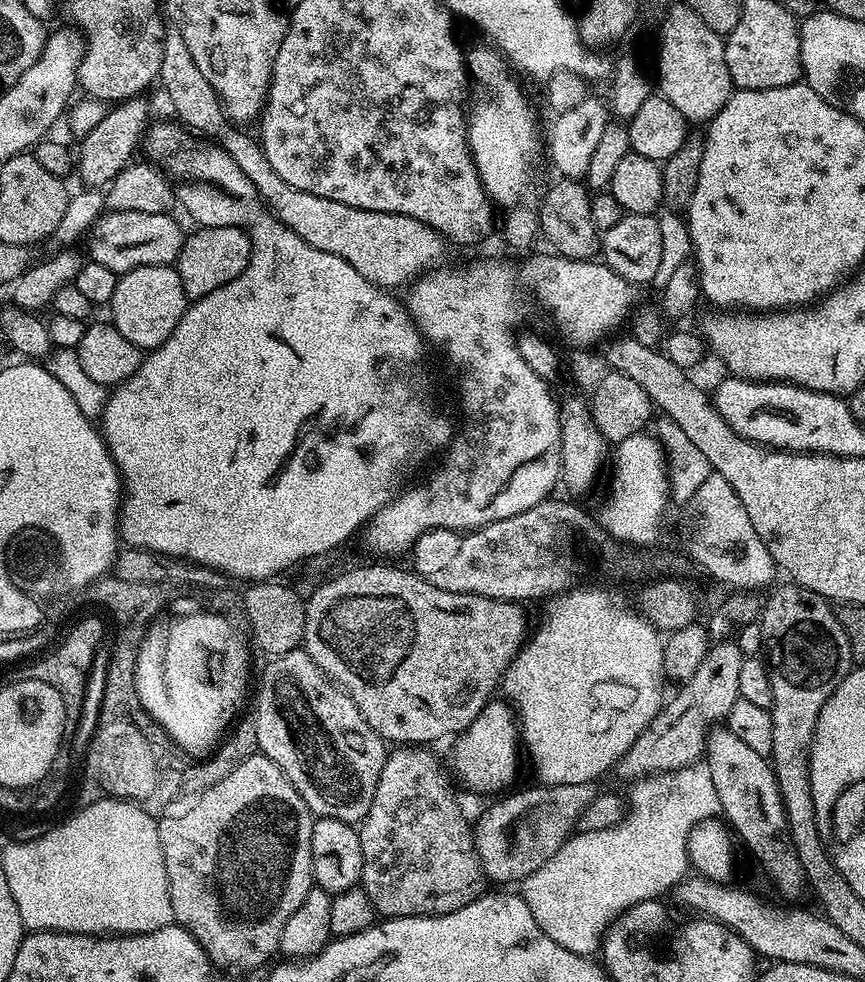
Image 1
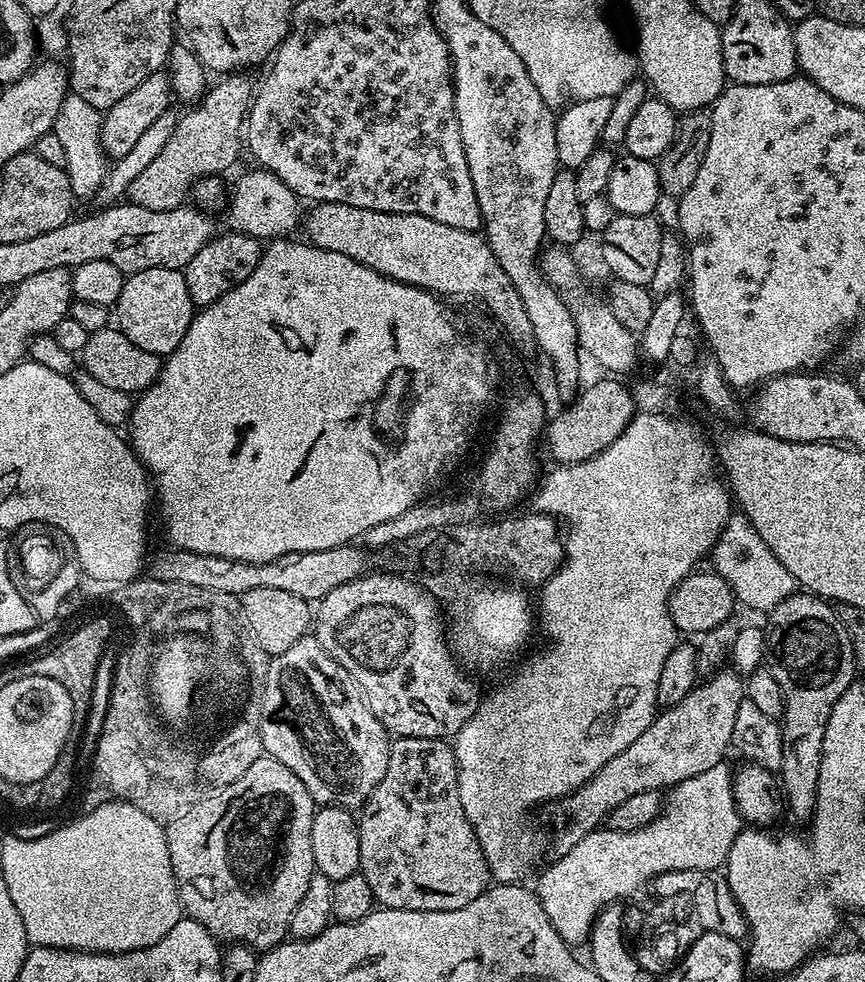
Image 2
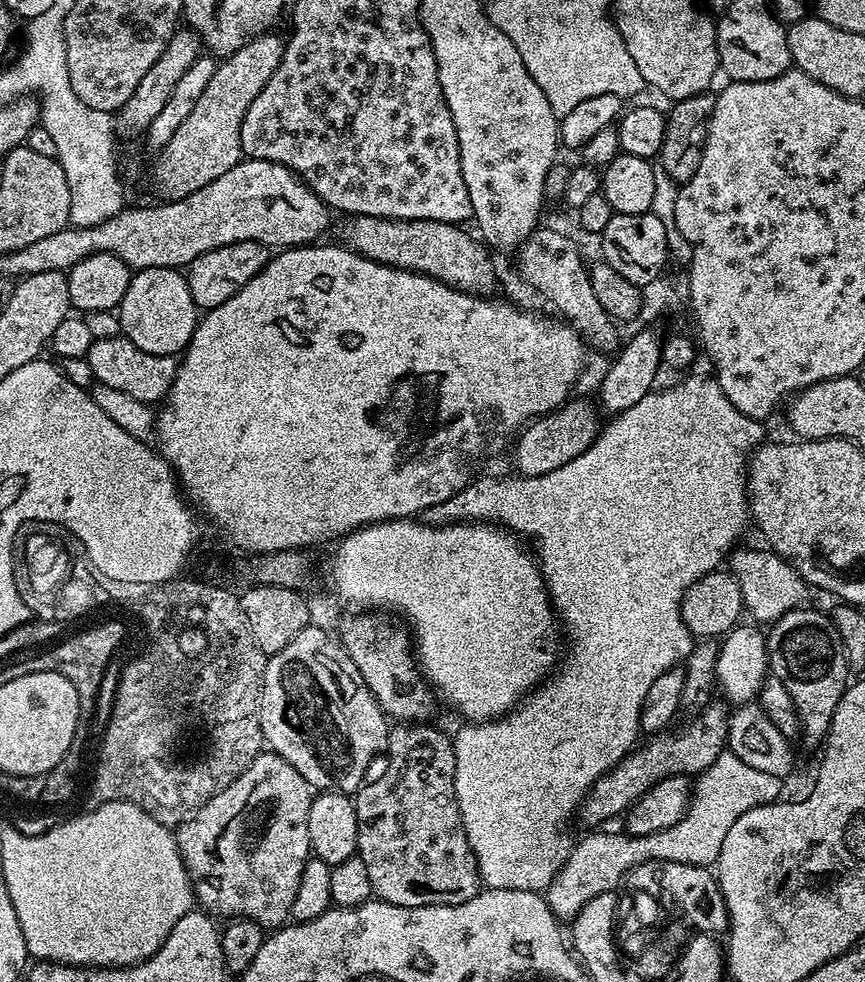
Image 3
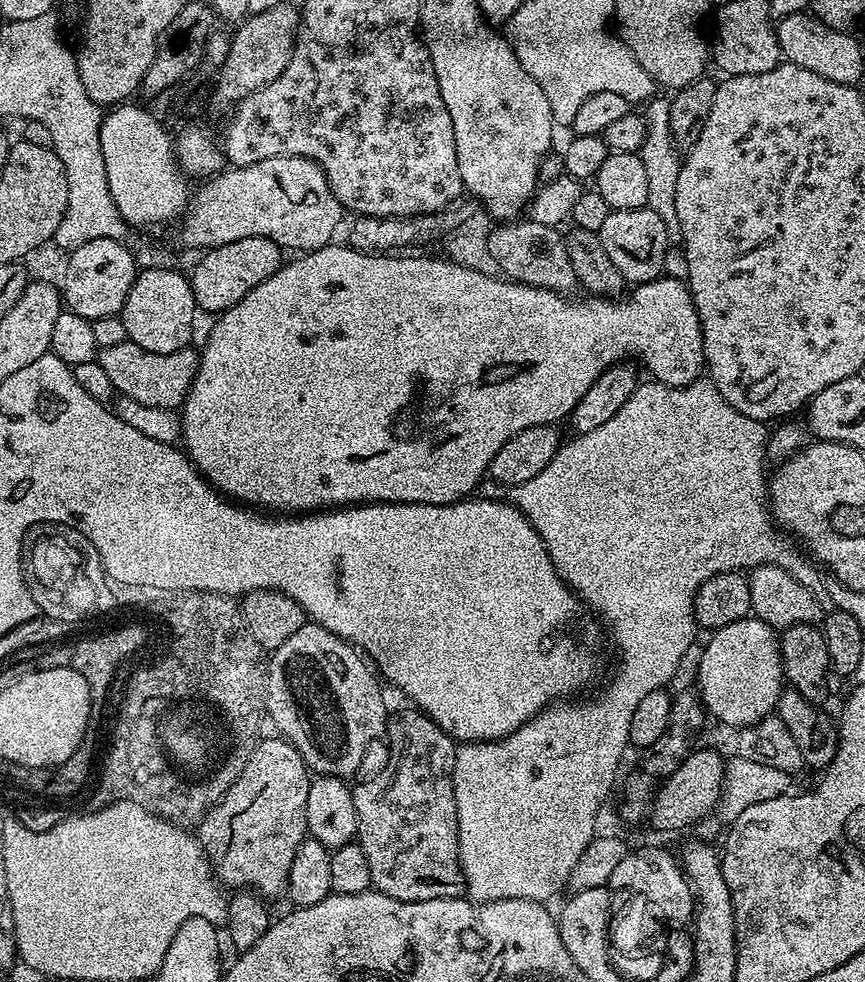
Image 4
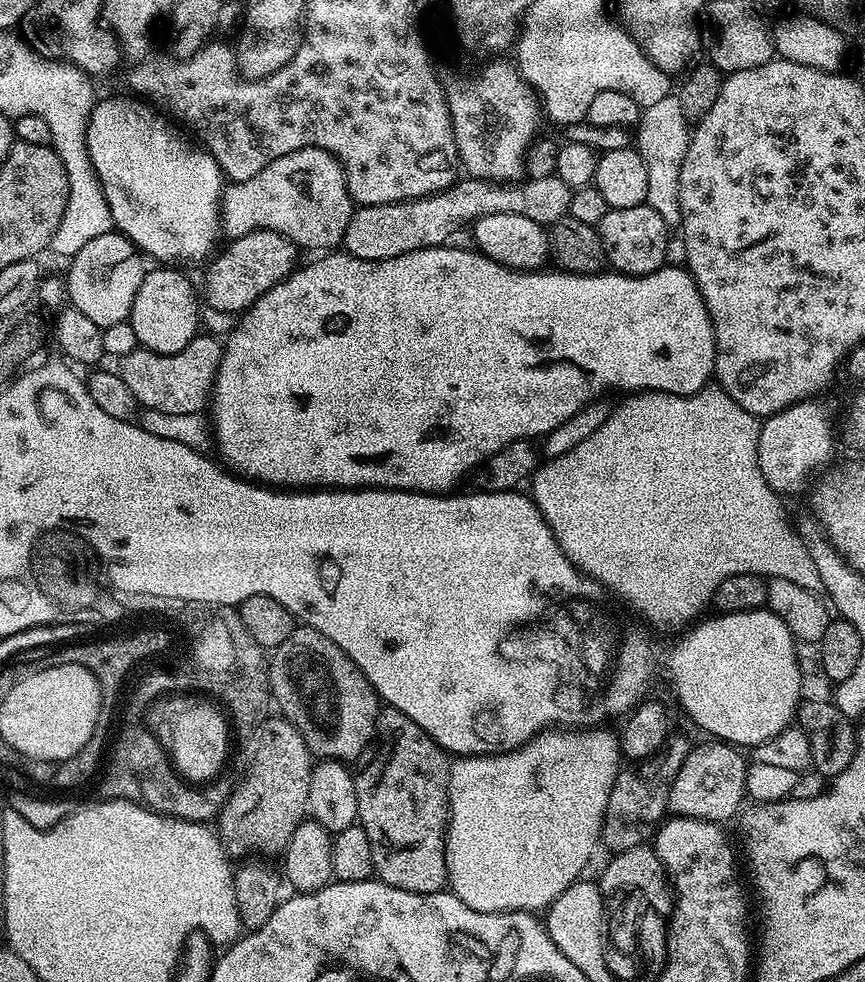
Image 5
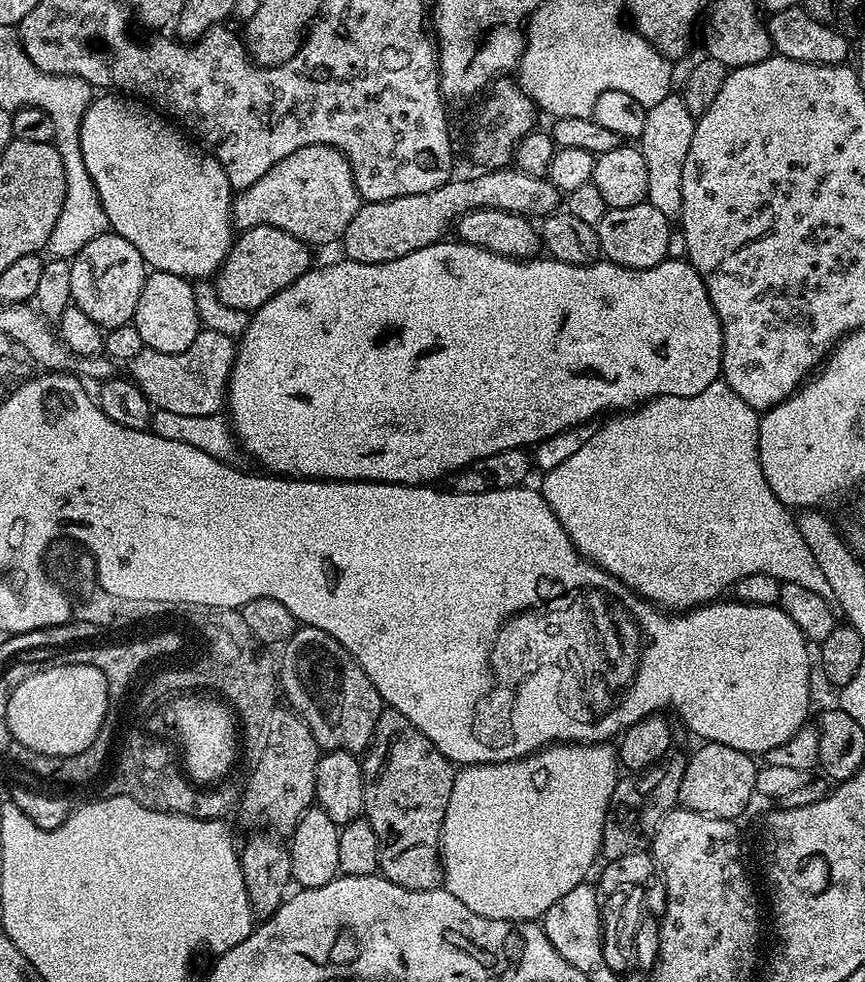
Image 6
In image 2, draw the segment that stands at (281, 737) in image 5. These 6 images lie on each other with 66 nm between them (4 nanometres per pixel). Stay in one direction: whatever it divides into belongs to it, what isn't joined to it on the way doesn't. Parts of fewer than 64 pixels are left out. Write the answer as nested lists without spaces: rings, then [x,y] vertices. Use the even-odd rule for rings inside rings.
[[[267,754],[258,757],[254,764],[236,781],[230,782],[217,791],[213,796],[208,796],[205,800],[190,805],[188,809],[184,808],[173,820],[167,821],[163,825],[166,846],[170,850],[170,866],[176,875],[176,889],[180,895],[180,907],[183,915],[189,920],[206,926],[206,930],[217,942],[239,942],[257,950],[277,948],[279,944],[283,944],[285,940],[289,939],[290,918],[294,918],[294,910],[298,910],[298,902],[302,902],[302,898],[306,894],[306,886],[310,886],[310,878],[316,872],[314,850],[310,846],[310,830],[314,826],[318,805],[315,800],[310,798],[310,790],[306,790],[306,786],[302,786],[302,778],[298,778],[298,774],[294,774],[294,770],[282,766],[282,762],[278,762]]]

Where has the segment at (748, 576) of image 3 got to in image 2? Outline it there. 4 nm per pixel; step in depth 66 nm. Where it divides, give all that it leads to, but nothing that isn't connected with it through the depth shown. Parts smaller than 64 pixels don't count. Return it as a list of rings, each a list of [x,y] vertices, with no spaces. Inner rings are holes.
[[[742,514],[729,517],[718,542],[711,550],[711,560],[713,571],[732,587],[734,597],[742,606],[744,604],[754,610],[769,612],[796,590],[795,580],[786,566],[774,557],[774,552]]]

